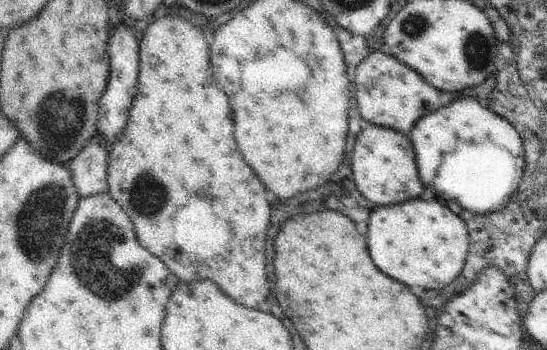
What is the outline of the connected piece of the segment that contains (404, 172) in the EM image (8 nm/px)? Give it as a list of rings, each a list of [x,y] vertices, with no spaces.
[[[370,125],[362,130],[356,138],[350,164],[356,188],[377,207],[414,200],[424,192],[409,135],[394,128]]]

